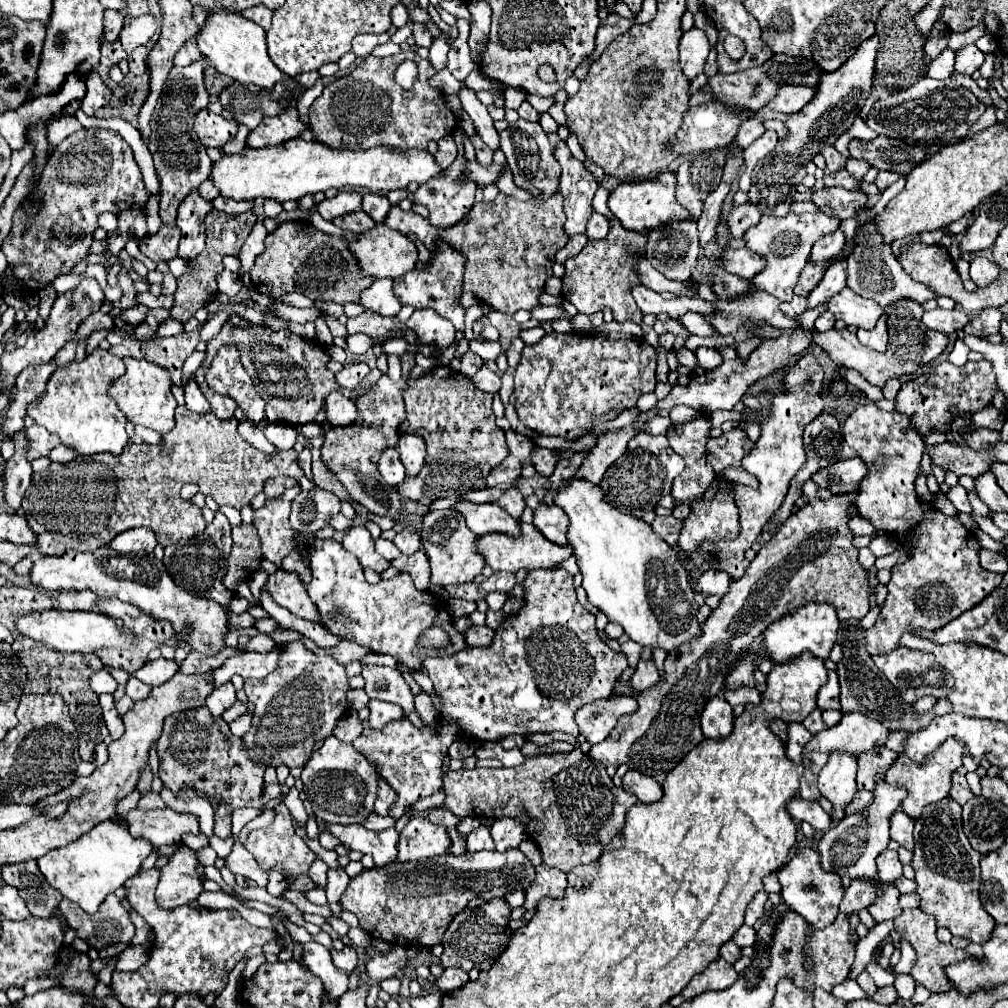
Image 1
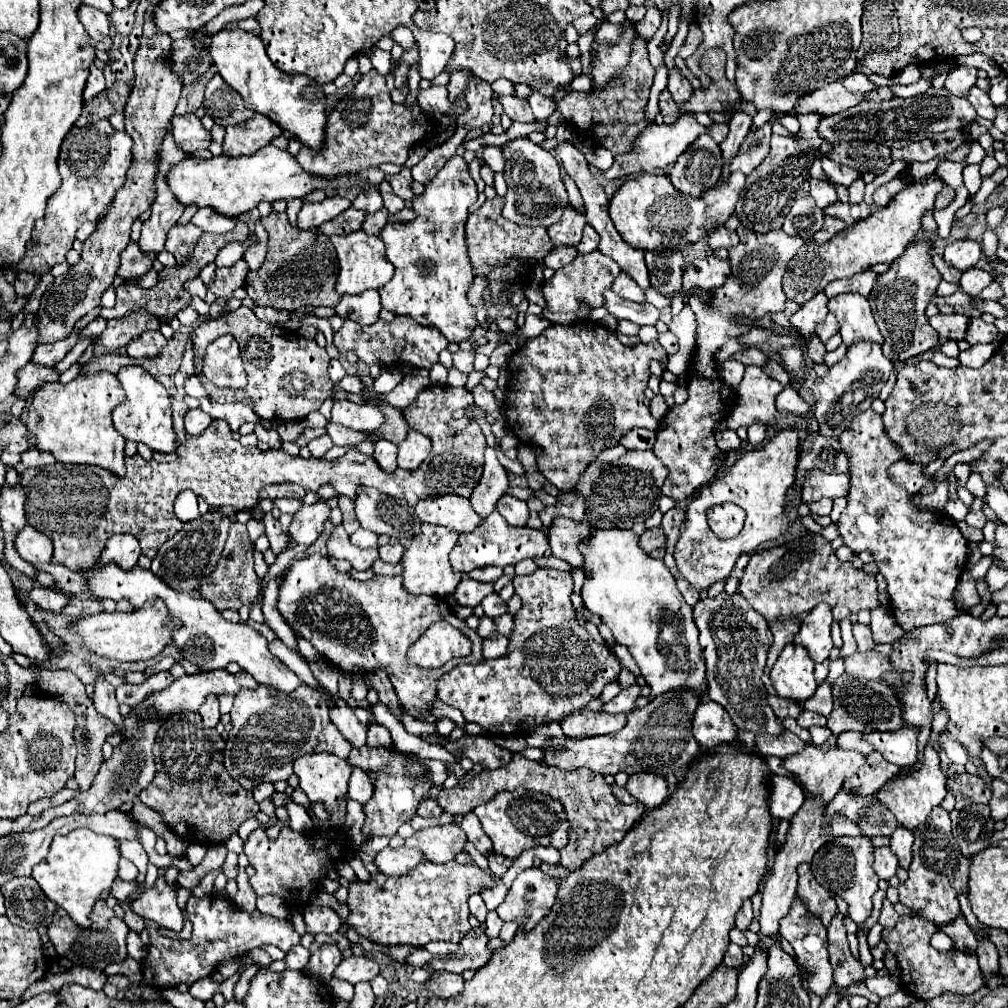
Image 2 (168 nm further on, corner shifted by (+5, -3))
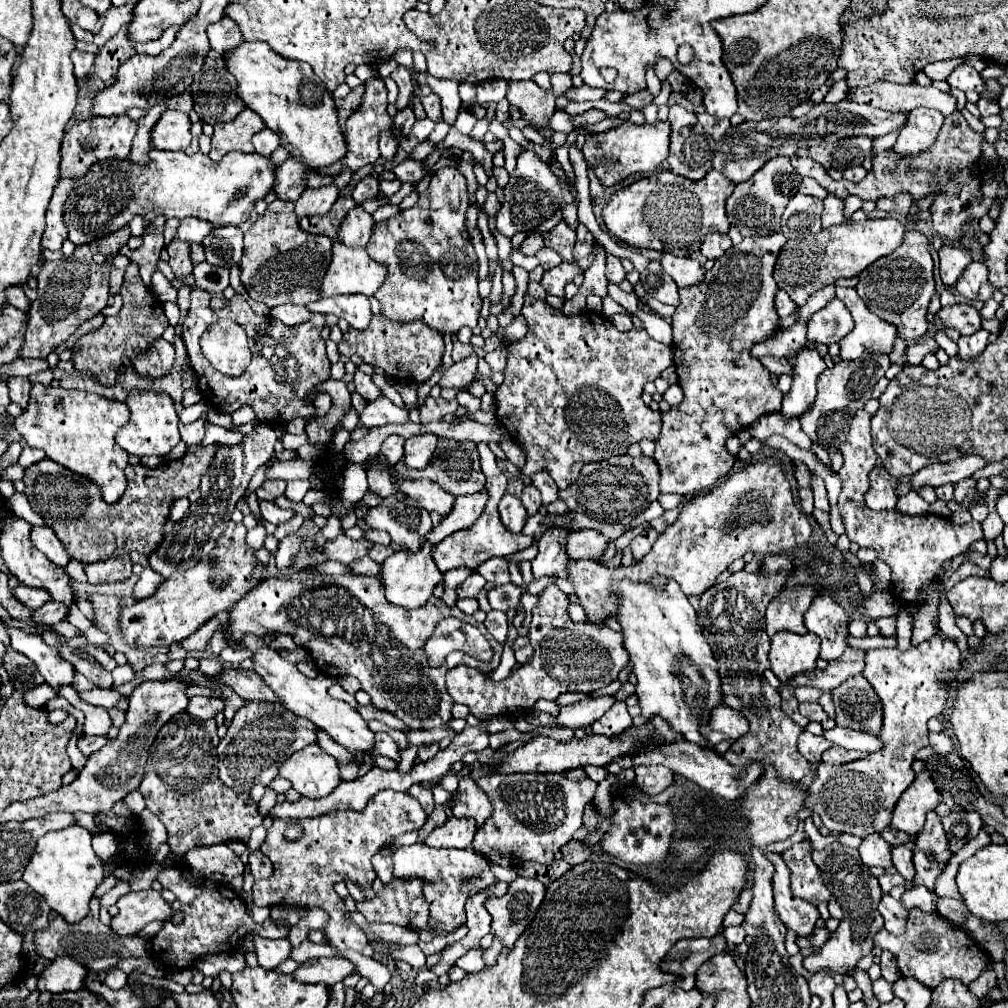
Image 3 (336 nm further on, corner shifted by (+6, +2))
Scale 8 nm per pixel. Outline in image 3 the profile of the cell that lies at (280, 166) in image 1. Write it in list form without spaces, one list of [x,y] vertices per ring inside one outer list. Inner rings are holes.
[[[151,150],[151,162],[149,166],[133,166],[131,160],[111,160],[111,162],[99,162],[91,174],[83,176],[79,180],[79,186],[75,186],[75,194],[69,198],[65,206],[65,224],[69,228],[69,240],[73,244],[87,244],[95,238],[101,238],[103,234],[111,234],[131,222],[135,214],[141,214],[147,222],[151,222],[155,216],[163,214],[167,218],[187,218],[197,216],[201,220],[207,220],[215,226],[239,226],[241,218],[247,218],[247,212],[255,206],[257,200],[265,198],[267,192],[275,186],[275,164],[269,156],[261,156],[257,152],[253,154],[227,154],[227,158],[215,162],[209,156],[197,152],[197,154],[185,154],[185,152],[167,152],[167,150]]]

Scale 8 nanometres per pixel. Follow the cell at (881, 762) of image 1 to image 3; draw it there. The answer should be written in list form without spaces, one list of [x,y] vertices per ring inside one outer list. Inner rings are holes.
[[[831,746],[825,754],[823,754],[823,762],[827,764],[847,764],[847,762],[855,762],[865,758],[863,752],[855,752],[855,750],[845,750],[839,746]]]

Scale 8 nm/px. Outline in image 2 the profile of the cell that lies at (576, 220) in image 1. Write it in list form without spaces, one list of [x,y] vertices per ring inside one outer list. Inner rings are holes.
[[[572,205],[566,207],[562,219],[558,223],[554,223],[552,227],[548,227],[548,235],[554,243],[554,247],[576,247],[582,239],[582,227],[586,225],[586,215],[578,213]]]

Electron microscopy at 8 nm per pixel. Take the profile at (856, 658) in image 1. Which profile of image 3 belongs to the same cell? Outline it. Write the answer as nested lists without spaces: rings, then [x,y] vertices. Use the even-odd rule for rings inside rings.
[[[857,674],[857,676],[845,680],[841,686],[837,686],[833,690],[833,702],[835,702],[835,710],[837,710],[837,716],[835,716],[837,726],[845,726],[845,728],[853,728],[853,730],[865,730],[871,734],[881,732],[883,704],[879,700],[879,696],[875,694],[873,686],[861,674]]]

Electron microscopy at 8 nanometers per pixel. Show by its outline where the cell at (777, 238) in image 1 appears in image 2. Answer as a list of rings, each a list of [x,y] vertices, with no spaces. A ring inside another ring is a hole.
[[[740,225],[736,233],[740,237],[740,243],[728,249],[732,275],[724,281],[722,287],[712,289],[708,293],[708,299],[704,301],[702,295],[688,297],[688,305],[696,313],[698,321],[696,349],[686,369],[688,401],[684,405],[668,409],[668,413],[660,421],[660,427],[656,431],[658,437],[652,449],[668,469],[662,493],[666,497],[676,499],[678,503],[686,503],[690,497],[694,497],[724,467],[726,453],[718,449],[714,431],[718,423],[732,413],[736,405],[736,393],[722,381],[714,355],[728,339],[736,339],[748,333],[752,327],[756,327],[756,323],[764,315],[784,311],[786,295],[782,291],[782,277],[786,273],[788,261],[806,243],[800,237],[786,235],[782,229],[774,229],[768,233],[754,233]]]

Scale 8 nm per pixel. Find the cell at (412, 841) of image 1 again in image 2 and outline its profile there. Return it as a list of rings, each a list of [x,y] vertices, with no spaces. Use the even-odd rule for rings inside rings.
[[[456,825],[422,829],[416,831],[410,839],[406,839],[408,847],[420,849],[432,863],[452,861],[458,853],[462,853],[464,843],[466,843],[466,833]]]

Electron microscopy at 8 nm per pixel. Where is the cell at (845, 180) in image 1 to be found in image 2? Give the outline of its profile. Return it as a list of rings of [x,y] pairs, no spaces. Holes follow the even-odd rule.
[[[810,179],[810,195],[820,209],[826,209],[828,205],[834,205],[838,201],[834,185],[820,179]]]

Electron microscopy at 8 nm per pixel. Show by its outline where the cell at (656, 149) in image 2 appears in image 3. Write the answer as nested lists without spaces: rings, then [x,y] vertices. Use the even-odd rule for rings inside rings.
[[[623,122],[619,128],[601,132],[597,136],[589,136],[583,146],[583,156],[589,168],[597,174],[599,182],[603,186],[613,186],[635,172],[653,172],[659,168],[665,158],[669,156],[669,144],[671,144],[671,124],[655,122],[655,124],[633,124]]]

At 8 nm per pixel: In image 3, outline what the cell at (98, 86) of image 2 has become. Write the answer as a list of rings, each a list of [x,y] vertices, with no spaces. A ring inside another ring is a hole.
[[[79,50],[71,52],[71,60],[75,64],[75,76],[77,80],[85,80],[91,74],[91,68],[95,64],[95,54],[85,54]]]

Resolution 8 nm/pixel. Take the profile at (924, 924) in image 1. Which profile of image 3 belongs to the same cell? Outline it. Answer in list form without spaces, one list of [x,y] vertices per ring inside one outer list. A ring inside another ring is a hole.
[[[911,910],[907,918],[907,930],[901,936],[893,936],[885,930],[875,934],[875,946],[881,950],[893,952],[897,966],[903,976],[911,976],[919,980],[927,988],[939,986],[947,978],[957,978],[963,984],[971,984],[991,962],[991,958],[981,950],[981,946],[965,936],[965,930],[959,926],[953,926],[947,918],[941,914],[923,914],[919,910]]]

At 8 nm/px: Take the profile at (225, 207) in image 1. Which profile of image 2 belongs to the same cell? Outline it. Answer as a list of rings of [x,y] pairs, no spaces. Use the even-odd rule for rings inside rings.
[[[204,207],[204,209],[198,209],[196,215],[190,219],[196,227],[200,227],[204,233],[228,233],[234,229],[236,225],[236,219],[234,217],[224,217],[224,215],[218,215],[214,209],[210,207]]]

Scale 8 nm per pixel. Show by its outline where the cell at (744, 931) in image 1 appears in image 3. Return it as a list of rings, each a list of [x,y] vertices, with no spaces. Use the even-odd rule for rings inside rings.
[[[731,926],[723,930],[723,936],[727,938],[729,944],[741,944],[745,940],[745,930],[741,926]]]

